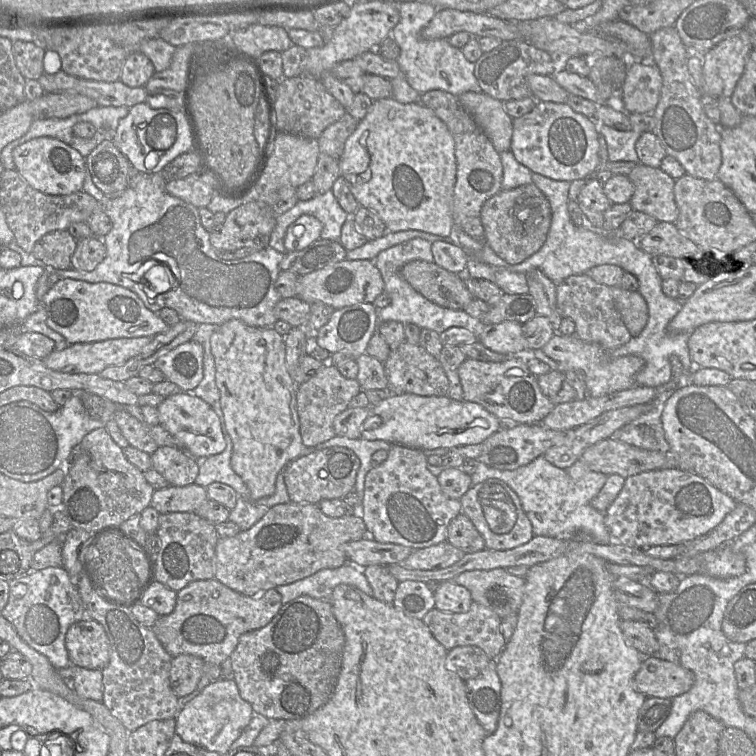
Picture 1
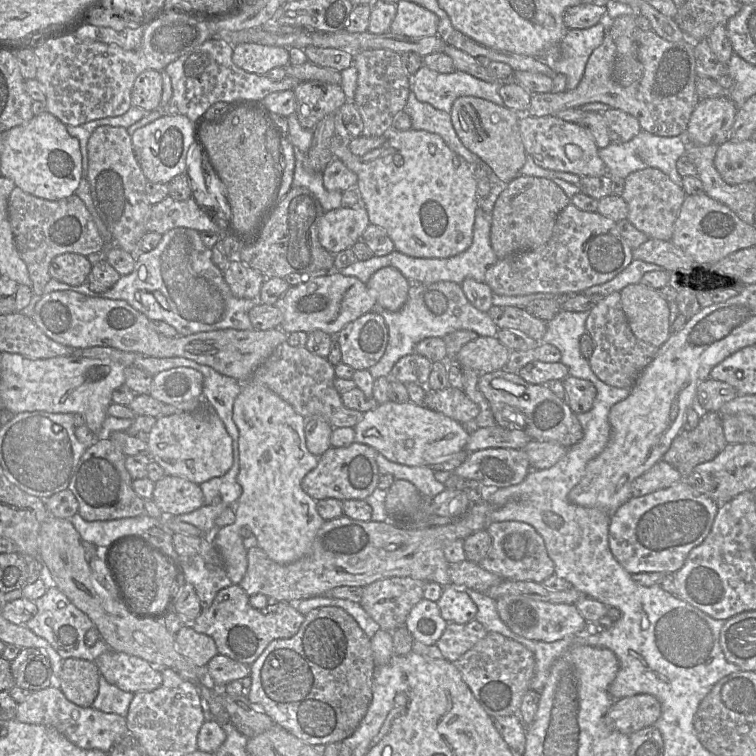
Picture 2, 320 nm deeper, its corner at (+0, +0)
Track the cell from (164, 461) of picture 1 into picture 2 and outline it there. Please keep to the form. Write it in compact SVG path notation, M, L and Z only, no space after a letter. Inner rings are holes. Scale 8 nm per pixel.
M171 475L154 483L152 500L164 516L190 513L204 505L203 492L198 484Z

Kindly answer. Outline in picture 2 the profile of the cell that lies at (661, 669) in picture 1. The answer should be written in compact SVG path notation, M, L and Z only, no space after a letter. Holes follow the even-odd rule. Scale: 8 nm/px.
M637 694L615 700L606 715L606 723L630 736L652 726L661 715L661 704L650 694Z

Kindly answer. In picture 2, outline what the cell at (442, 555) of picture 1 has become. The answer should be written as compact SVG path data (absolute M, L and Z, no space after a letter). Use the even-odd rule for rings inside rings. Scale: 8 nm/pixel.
M391 577L364 587L360 605L389 633L405 626L412 608L423 599L426 582L411 577Z

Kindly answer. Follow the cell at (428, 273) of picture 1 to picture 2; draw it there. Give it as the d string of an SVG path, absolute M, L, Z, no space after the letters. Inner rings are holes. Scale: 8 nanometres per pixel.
M493 305L487 312L498 329L520 331L536 342L542 342L547 330L545 321L529 314L525 309L515 306Z

